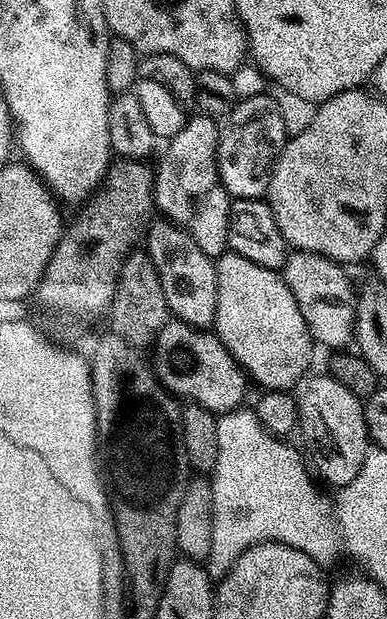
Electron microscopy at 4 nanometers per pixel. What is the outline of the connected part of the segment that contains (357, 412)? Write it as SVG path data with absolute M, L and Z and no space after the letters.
M312 376L304 381L305 389L299 395L299 436L305 439L304 451L307 456L309 451L308 459L311 464L313 459L312 467L315 472L317 467L316 475L322 481L325 479L332 486L349 484L351 478L359 474L359 466L363 466L363 458L371 447L364 403L358 396L351 394L347 386L339 386L334 376Z

